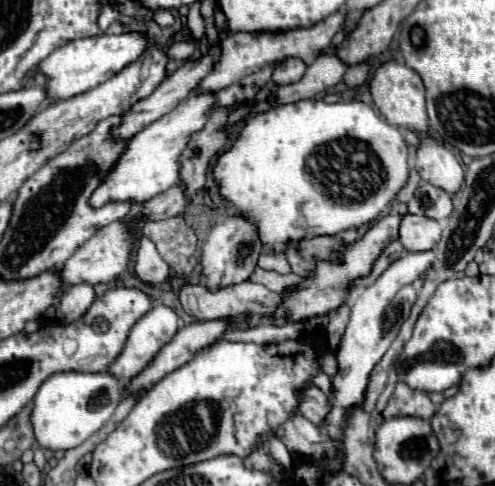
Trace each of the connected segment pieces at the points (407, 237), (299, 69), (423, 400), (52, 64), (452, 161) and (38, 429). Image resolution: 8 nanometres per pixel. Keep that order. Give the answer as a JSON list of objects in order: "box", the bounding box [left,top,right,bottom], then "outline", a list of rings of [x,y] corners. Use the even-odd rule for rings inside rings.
[{"box":[399,213,441,251],"outline":[[[411,213],[401,219],[399,241],[407,251],[429,251],[435,247],[435,243],[439,243],[439,239],[441,227],[435,219]]]},{"box":[273,59,307,85],"outline":[[[285,59],[281,61],[275,71],[273,71],[273,81],[277,85],[287,85],[287,83],[297,83],[303,73],[305,73],[307,65],[301,59]]]},{"box":[383,381,437,421],"outline":[[[399,381],[387,407],[383,409],[383,417],[391,419],[391,417],[401,417],[401,415],[411,415],[411,417],[429,421],[435,415],[435,411],[437,407],[431,403],[425,391],[415,391],[407,387],[407,383]]]},{"box":[41,31,151,99],"outline":[[[129,31],[121,35],[97,35],[97,37],[77,39],[55,49],[41,63],[41,71],[49,79],[49,83],[45,85],[49,99],[69,99],[83,91],[89,91],[91,87],[97,87],[99,83],[103,83],[103,79],[111,79],[111,75],[119,73],[123,67],[135,63],[135,59],[143,55],[149,43],[151,41],[147,35]]]},{"box":[415,139,463,195],"outline":[[[421,139],[415,169],[423,181],[447,191],[449,195],[455,195],[463,183],[463,167],[453,151],[433,139]]]},{"box":[31,373,125,451],"outline":[[[55,373],[51,375],[37,391],[33,401],[31,423],[35,429],[35,439],[41,447],[57,451],[57,449],[73,449],[97,433],[113,415],[115,407],[125,395],[125,385],[111,373]]]}]

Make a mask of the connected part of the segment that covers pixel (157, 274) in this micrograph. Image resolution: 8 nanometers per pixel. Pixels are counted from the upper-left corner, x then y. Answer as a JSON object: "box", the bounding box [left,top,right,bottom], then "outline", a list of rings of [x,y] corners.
{"box":[135,237,169,283],"outline":[[[147,237],[141,239],[135,261],[137,261],[135,273],[141,281],[145,281],[145,283],[163,283],[163,281],[169,279],[169,273],[167,273],[169,267],[161,259],[161,255],[157,253],[151,239],[147,239]]]}

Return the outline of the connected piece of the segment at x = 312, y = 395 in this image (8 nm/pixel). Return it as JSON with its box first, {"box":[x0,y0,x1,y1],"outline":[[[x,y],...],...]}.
{"box":[299,385,331,425],"outline":[[[313,385],[313,387],[307,387],[305,391],[301,391],[299,397],[301,397],[301,405],[299,405],[301,415],[307,417],[315,425],[323,425],[331,411],[331,403],[329,403],[327,395],[319,387]]]}

